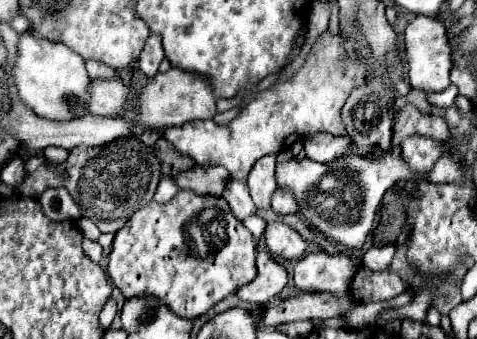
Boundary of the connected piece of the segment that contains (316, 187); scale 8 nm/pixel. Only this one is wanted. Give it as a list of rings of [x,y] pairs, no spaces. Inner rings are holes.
[[[394,150],[382,158],[362,158],[362,156],[342,156],[338,160],[320,164],[312,160],[288,160],[278,164],[276,181],[278,188],[290,188],[300,202],[300,216],[304,216],[314,228],[330,236],[336,244],[348,246],[352,250],[362,248],[364,240],[374,224],[376,210],[384,192],[394,186],[398,180],[410,180],[412,170],[402,156]],[[292,166],[292,168],[290,168]],[[304,168],[312,168],[304,172]],[[308,174],[308,176],[304,176]]]

